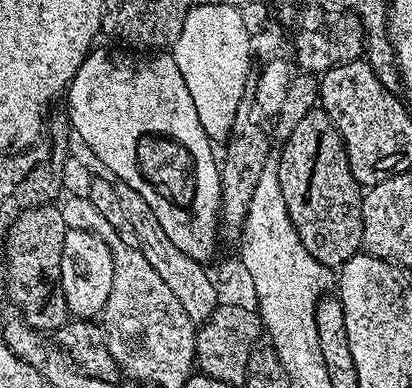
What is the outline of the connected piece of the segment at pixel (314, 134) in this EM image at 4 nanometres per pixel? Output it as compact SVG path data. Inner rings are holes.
M314 109L280 146L281 156L275 159L275 166L291 225L295 225L295 233L299 233L299 241L303 241L303 249L307 249L315 261L330 269L340 269L362 250L363 241L363 188L351 173L343 137L328 113Z

